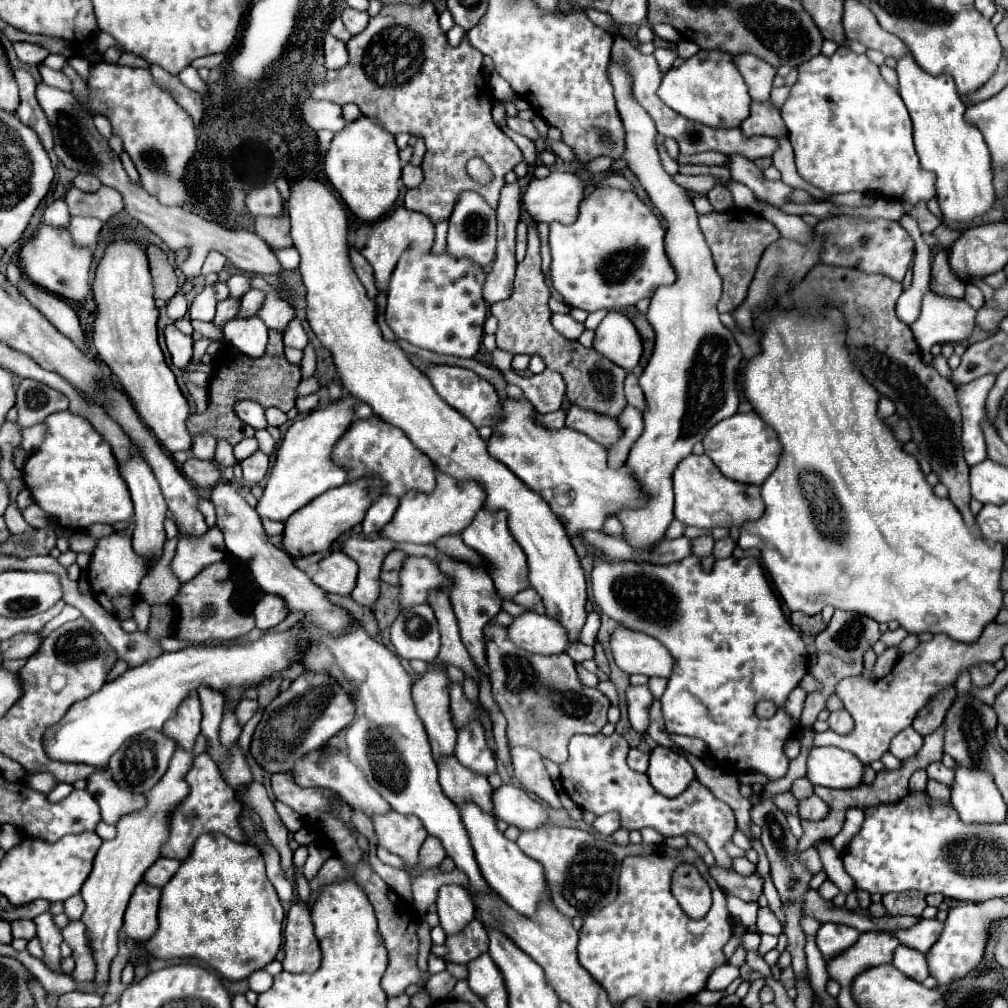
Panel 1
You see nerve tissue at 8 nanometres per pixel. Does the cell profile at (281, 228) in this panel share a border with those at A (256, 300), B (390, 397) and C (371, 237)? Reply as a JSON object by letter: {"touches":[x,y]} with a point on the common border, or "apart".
{"A":"apart","B":{"touches":[290,228]},"C":"apart"}

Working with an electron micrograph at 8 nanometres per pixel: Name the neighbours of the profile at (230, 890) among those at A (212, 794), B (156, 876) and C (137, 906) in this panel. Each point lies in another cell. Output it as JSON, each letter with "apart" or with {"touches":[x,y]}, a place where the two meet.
{"A":{"touches":[213,833]},"B":{"touches":[172,876]},"C":{"touches":[156,917]}}

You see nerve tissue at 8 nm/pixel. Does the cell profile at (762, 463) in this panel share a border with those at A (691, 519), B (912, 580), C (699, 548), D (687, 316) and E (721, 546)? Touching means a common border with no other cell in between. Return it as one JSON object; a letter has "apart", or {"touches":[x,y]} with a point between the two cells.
{"A":{"touches":[725,475]},"B":{"touches":[777,438]},"C":"apart","D":{"touches":[718,422]},"E":"apart"}

